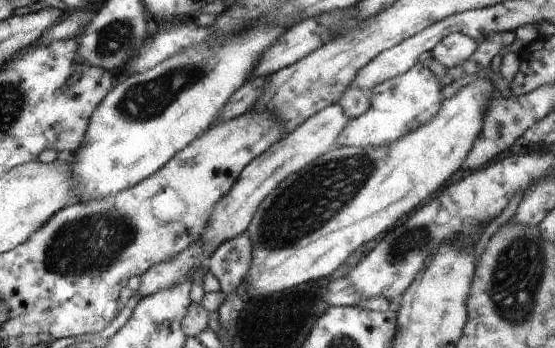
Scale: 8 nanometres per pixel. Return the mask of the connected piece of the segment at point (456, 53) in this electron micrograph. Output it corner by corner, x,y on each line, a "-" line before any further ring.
452,33
444,37
431,50
432,58
446,69
457,67
462,65
476,52
477,45
476,40
462,33

